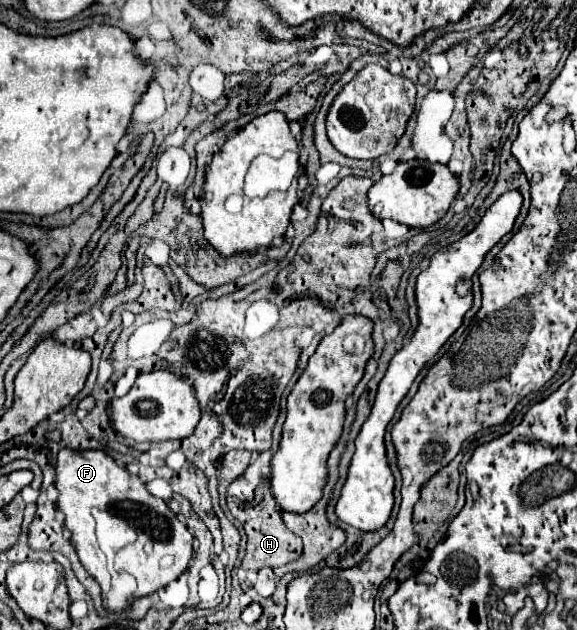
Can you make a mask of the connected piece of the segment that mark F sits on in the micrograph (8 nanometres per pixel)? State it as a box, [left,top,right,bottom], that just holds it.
[54,448,192,596]

